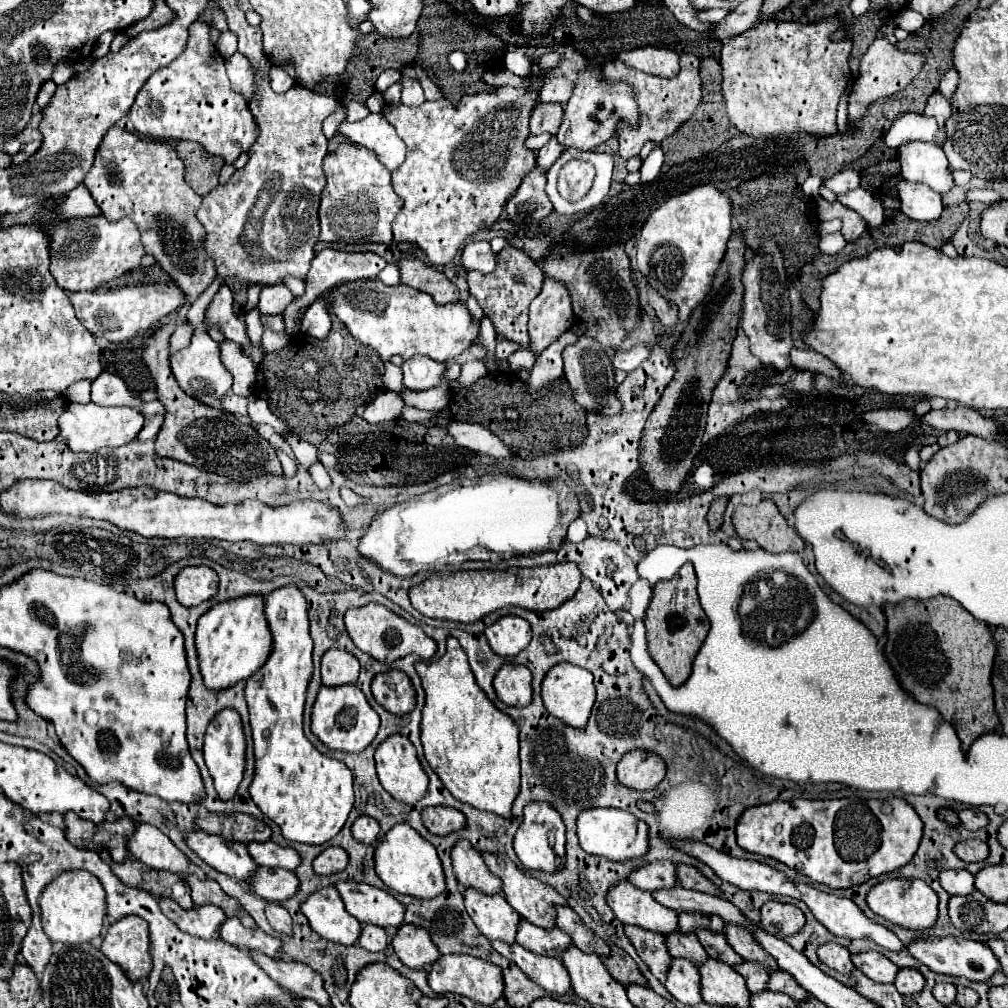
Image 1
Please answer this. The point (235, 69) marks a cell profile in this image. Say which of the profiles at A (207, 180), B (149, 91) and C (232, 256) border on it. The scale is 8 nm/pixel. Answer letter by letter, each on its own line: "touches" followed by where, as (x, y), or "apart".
A: apart
B: touches (230, 83)
C: touches (256, 93)

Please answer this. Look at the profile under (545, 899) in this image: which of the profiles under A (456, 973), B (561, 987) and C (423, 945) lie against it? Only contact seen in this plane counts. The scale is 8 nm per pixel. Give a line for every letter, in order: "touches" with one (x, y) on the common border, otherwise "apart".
A: apart
B: apart
C: apart

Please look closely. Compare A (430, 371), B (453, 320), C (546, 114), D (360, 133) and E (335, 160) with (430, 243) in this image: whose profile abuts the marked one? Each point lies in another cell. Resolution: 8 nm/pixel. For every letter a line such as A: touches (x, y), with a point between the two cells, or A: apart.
A: apart
B: apart
C: touches (529, 119)
D: touches (399, 137)
E: touches (399, 210)

